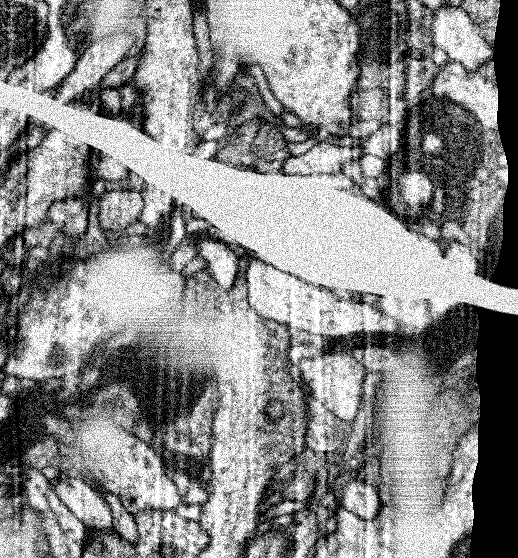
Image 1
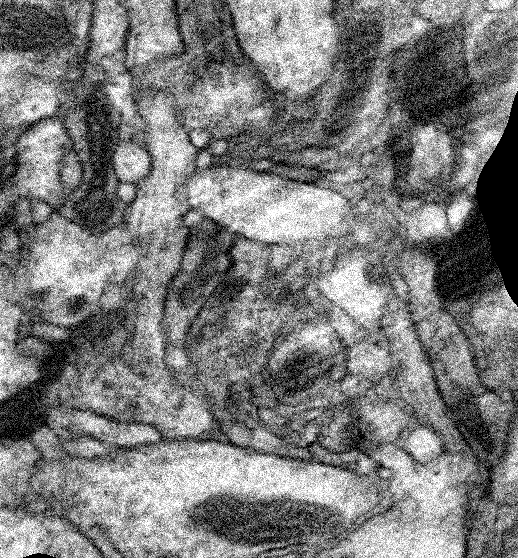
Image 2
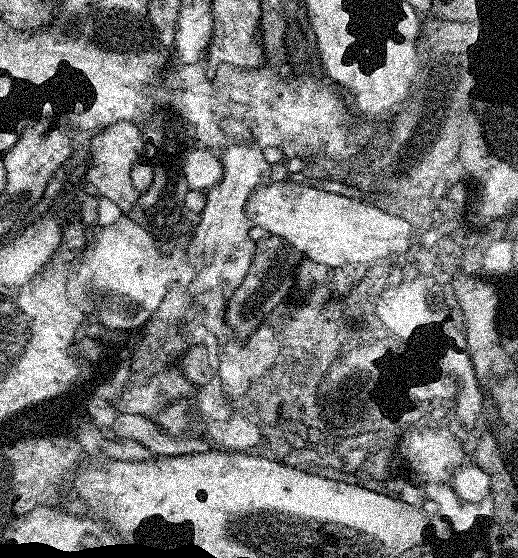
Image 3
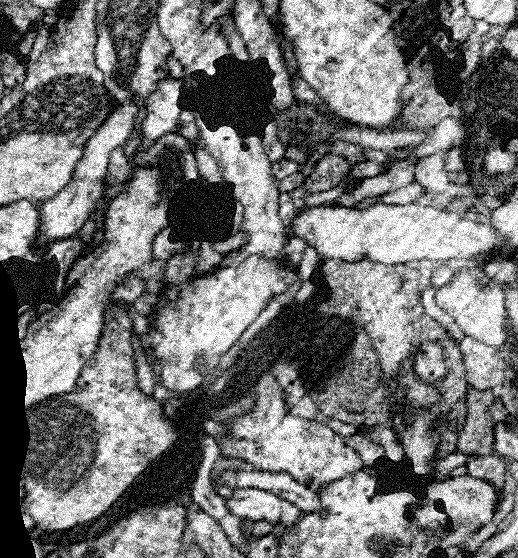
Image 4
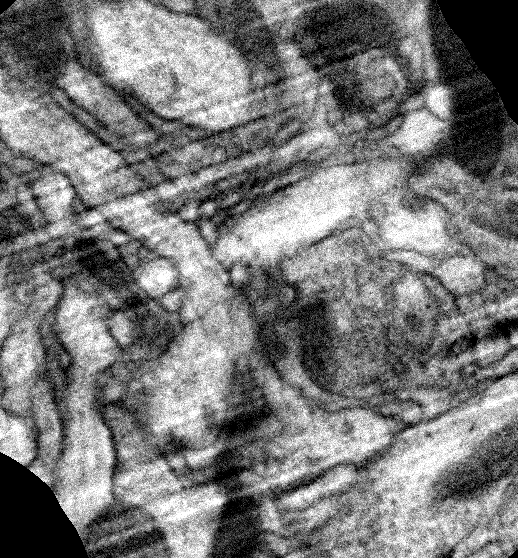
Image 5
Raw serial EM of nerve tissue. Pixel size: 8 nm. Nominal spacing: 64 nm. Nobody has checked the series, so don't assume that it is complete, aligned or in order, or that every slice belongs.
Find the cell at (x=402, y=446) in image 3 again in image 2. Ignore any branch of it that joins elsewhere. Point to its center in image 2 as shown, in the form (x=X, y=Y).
(x=381, y=422)

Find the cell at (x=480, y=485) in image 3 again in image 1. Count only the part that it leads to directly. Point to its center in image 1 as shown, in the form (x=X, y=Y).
(x=362, y=500)

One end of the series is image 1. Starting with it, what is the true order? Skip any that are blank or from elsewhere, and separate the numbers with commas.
1, 4, 5, 2, 3

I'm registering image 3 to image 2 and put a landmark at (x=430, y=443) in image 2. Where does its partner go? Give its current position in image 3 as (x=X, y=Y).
(x=476, y=479)

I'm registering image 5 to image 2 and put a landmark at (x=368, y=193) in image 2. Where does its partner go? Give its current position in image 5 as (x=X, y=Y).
(x=355, y=145)

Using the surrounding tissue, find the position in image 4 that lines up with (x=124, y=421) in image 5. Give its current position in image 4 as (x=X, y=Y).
(x=120, y=324)

